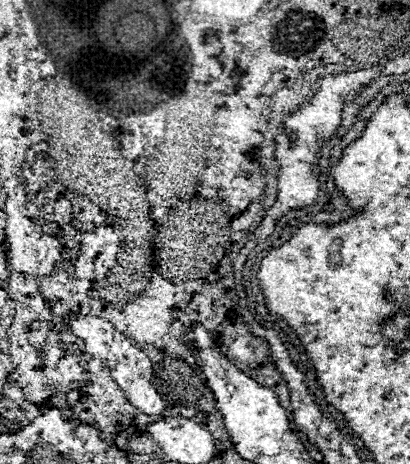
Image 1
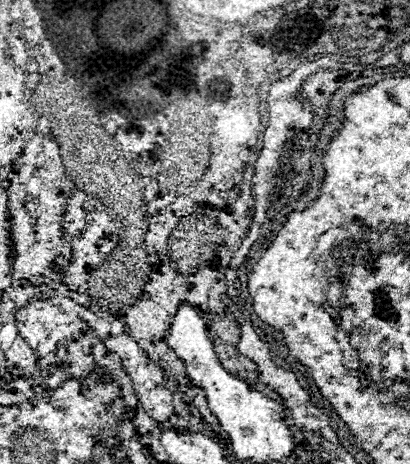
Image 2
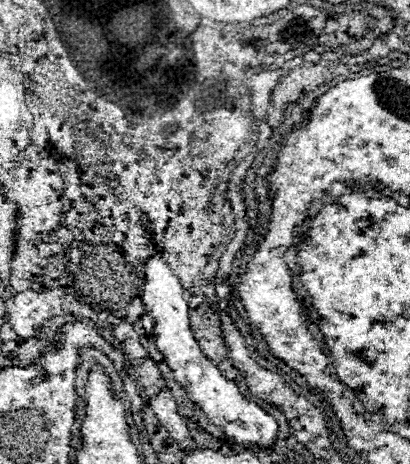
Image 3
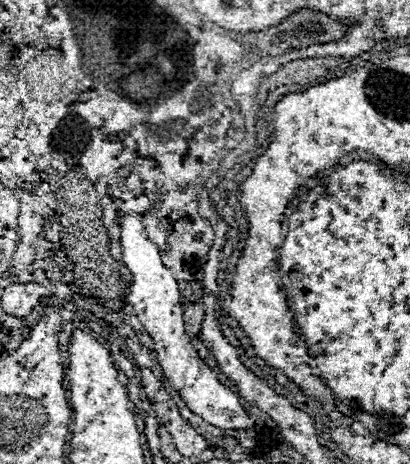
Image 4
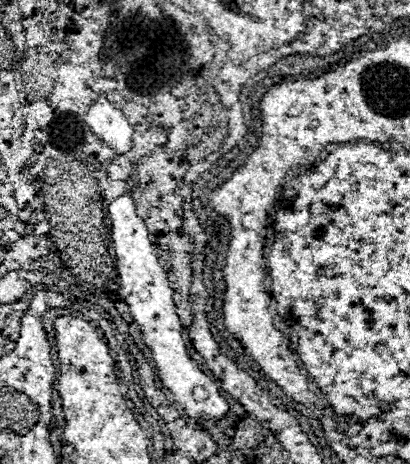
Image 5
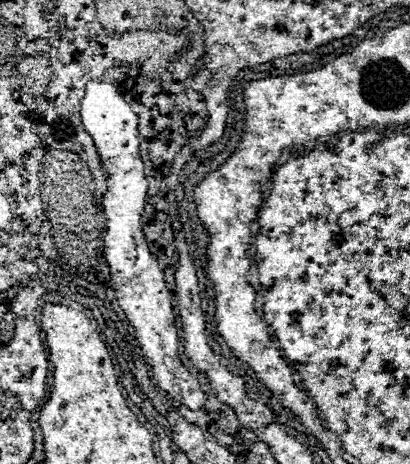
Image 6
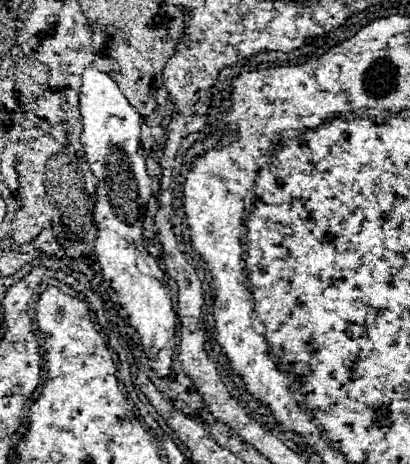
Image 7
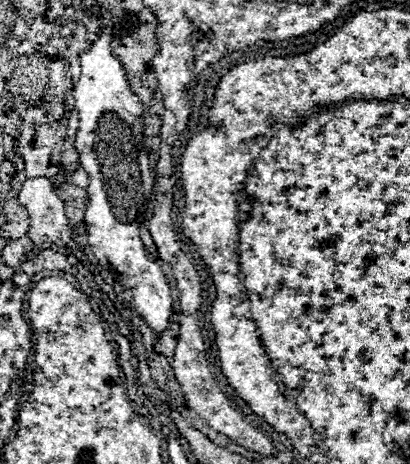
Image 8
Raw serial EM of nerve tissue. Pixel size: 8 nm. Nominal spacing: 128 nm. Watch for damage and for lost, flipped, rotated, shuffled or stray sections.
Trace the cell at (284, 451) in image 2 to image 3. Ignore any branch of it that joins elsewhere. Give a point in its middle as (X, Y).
(163, 295)

